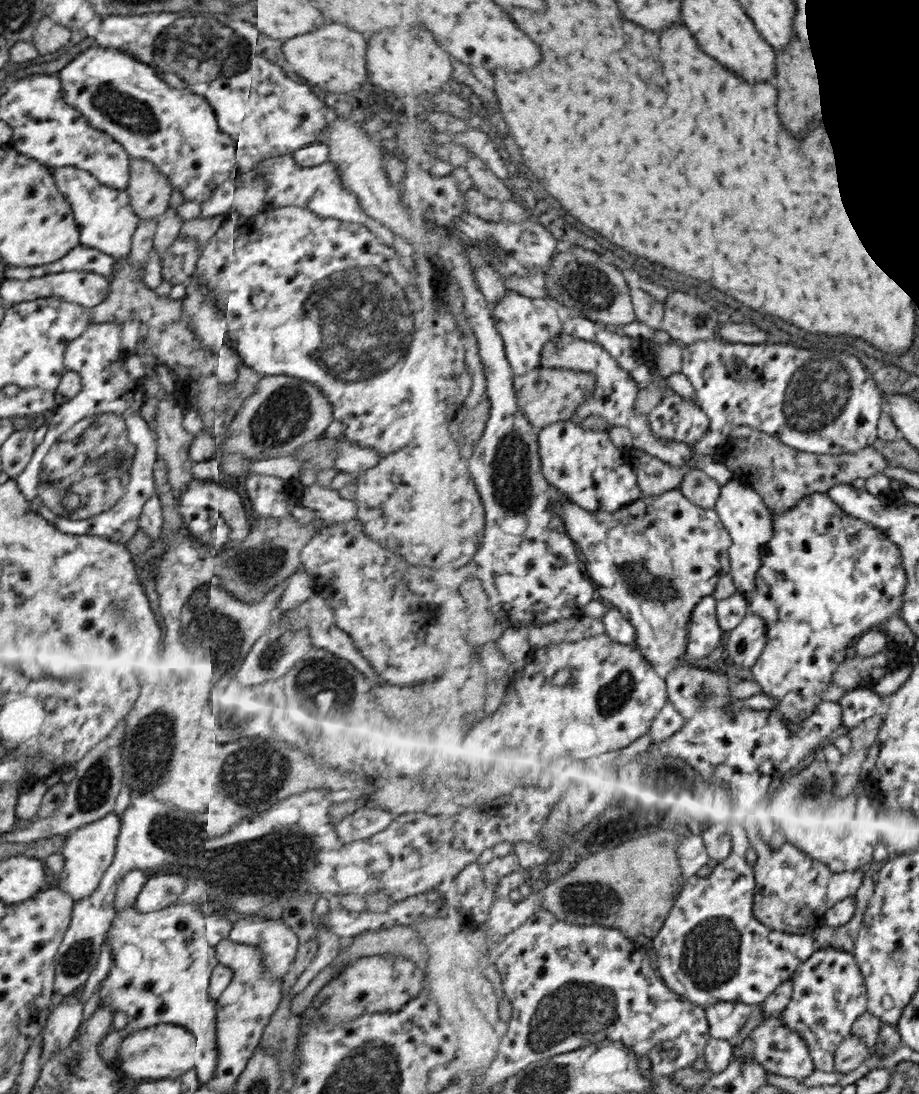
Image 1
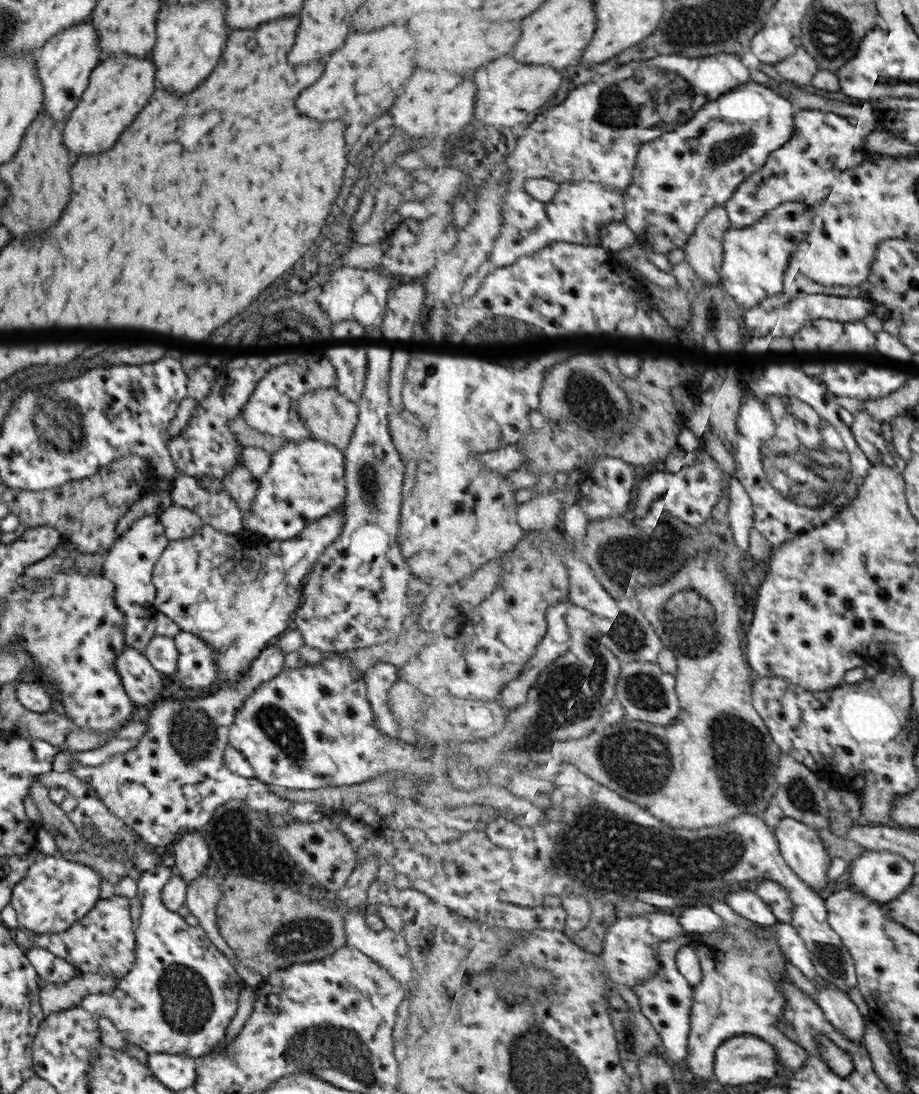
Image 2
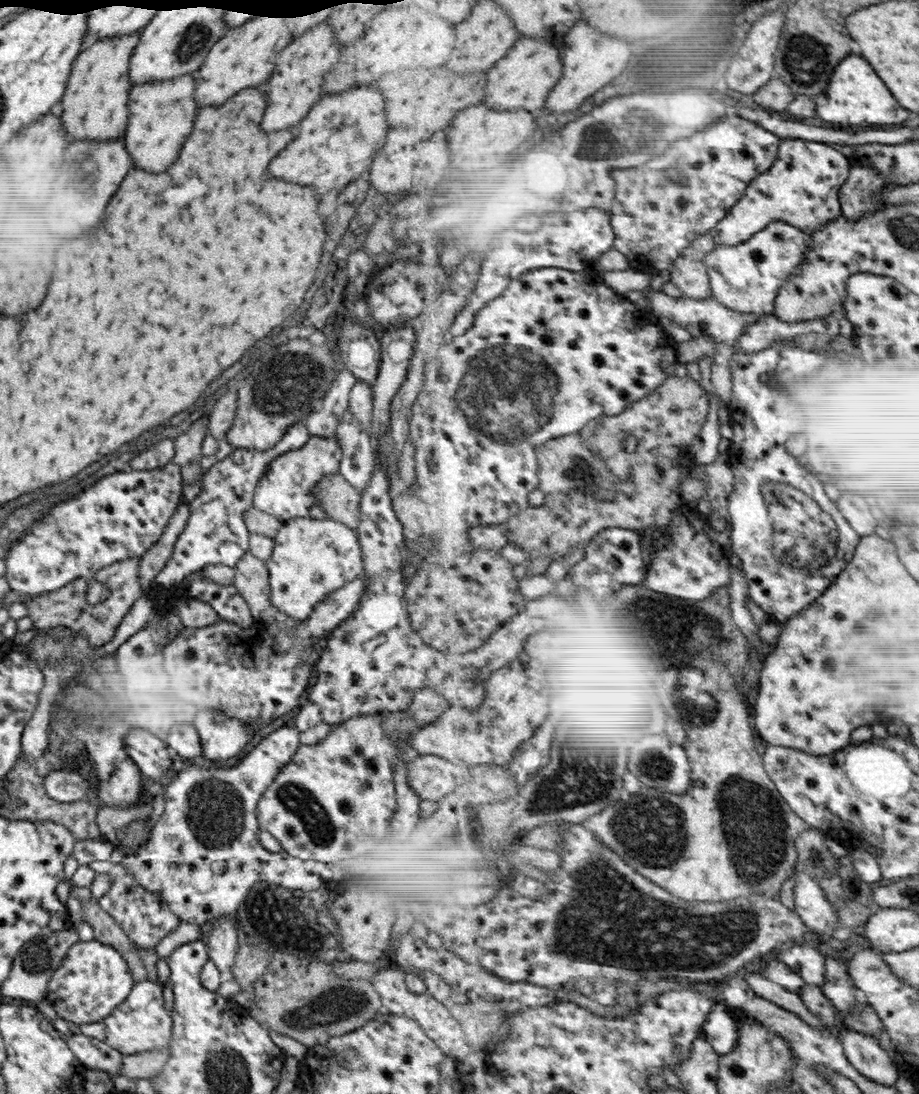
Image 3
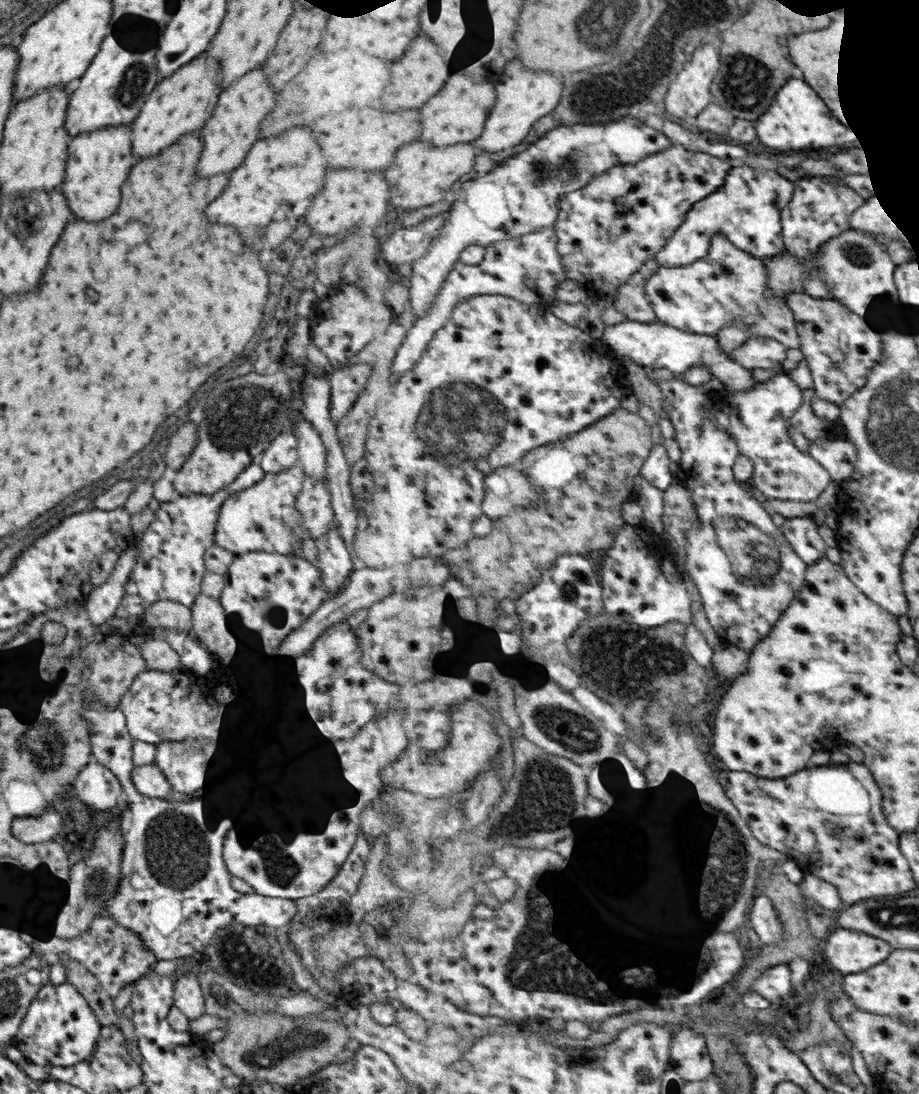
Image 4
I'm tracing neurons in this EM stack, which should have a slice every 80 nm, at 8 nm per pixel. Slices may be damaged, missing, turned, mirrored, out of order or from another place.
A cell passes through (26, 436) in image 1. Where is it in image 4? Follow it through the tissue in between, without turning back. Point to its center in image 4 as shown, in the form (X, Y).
(803, 533)

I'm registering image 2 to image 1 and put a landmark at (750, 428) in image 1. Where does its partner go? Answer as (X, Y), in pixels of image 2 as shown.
(125, 455)

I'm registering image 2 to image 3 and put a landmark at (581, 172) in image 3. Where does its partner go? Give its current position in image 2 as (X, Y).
(599, 138)

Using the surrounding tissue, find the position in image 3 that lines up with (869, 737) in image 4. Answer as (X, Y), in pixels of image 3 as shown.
(912, 717)

